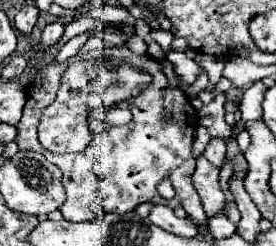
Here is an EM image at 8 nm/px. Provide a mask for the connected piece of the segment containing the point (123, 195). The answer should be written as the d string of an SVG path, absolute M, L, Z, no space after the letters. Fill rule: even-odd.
M114 47L112 55L104 49L90 51L82 55L80 59L93 59L94 61L108 61L110 69L116 69L124 63L130 63L132 67L144 69L148 75L152 75L152 83L140 91L130 101L122 101L120 105L128 107L134 115L134 119L128 125L112 127L96 112L88 115L90 131L94 135L92 143L88 145L88 151L76 153L76 155L56 155L50 151L48 161L58 165L64 173L62 185L66 191L66 201L60 207L60 213L68 221L90 221L96 215L102 213L126 213L138 207L140 203L164 203L156 191L156 185L162 179L170 179L176 195L174 199L166 201L168 207L182 205L184 211L192 221L204 223L204 209L202 201L192 185L192 173L196 169L196 159L192 155L192 143L194 143L194 131L196 131L196 111L190 105L190 99L182 91L174 91L168 83L166 73L162 71L162 65L152 59L150 55L136 55L134 51L126 47ZM172 113L174 121L162 121L164 115Z

